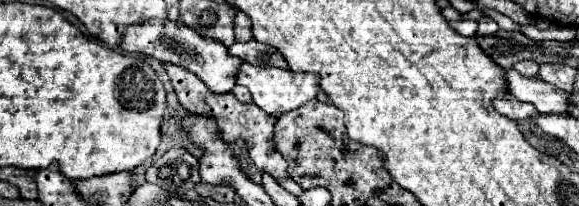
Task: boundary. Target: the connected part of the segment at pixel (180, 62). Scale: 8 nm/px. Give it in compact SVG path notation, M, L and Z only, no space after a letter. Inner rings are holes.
M147 20L147 22L141 22L141 24L133 24L125 30L121 48L125 52L141 52L145 56L157 58L159 62L181 66L181 68L193 72L197 78L201 78L205 82L205 86L211 92L217 92L217 94L233 90L233 86L237 84L237 72L245 64L245 60L241 60L237 56L231 56L221 42L199 36L193 28L189 28L181 20L177 20L177 22Z

